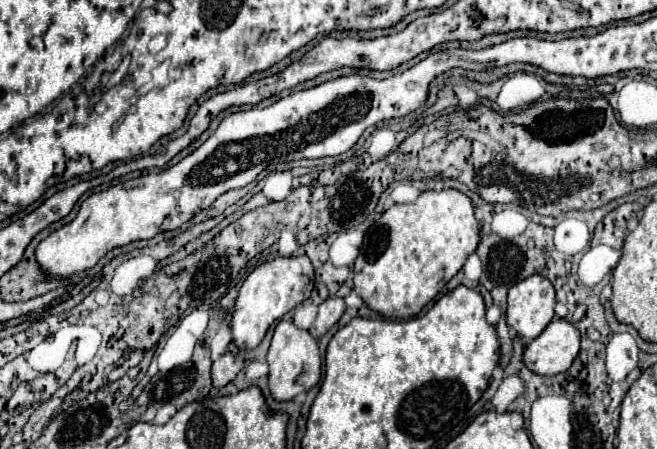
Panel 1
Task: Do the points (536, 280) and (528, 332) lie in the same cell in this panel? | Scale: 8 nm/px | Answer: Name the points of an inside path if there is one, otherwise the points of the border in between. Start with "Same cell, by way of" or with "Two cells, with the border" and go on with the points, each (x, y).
Same cell, by way of (531, 308), (527, 327)

